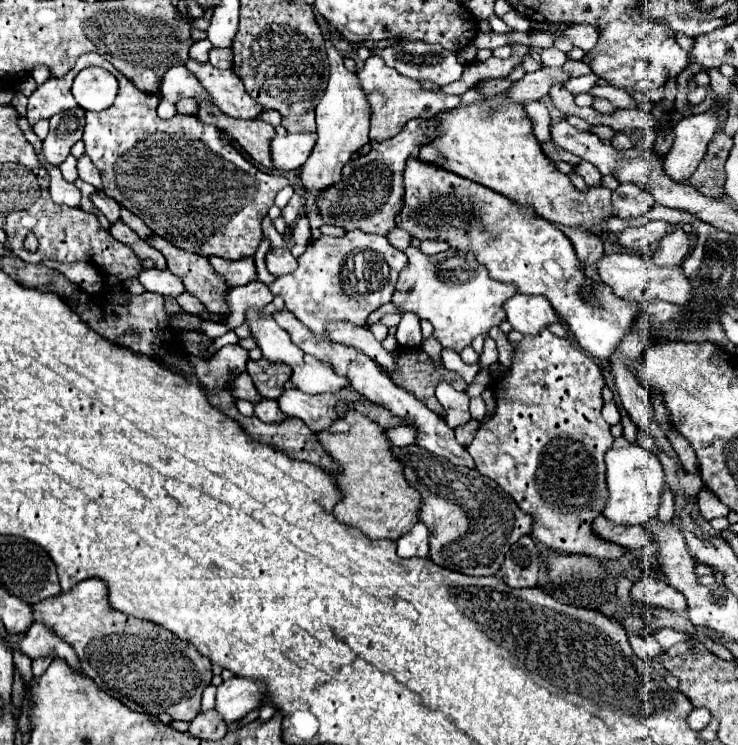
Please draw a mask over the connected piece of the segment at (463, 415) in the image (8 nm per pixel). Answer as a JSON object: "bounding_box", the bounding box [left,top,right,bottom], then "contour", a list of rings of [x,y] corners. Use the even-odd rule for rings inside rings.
{"bounding_box":[436,382,470,428],"contour":[[[440,382],[436,386],[436,398],[444,408],[444,422],[450,428],[462,426],[470,420],[466,392],[456,392],[448,382]]]}

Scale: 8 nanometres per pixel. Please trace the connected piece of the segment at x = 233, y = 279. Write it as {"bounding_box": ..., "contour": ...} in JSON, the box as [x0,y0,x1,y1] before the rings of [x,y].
{"bounding_box":[208,256,256,288],"contour":[[[210,256],[208,260],[210,260],[212,268],[216,270],[216,274],[220,274],[230,288],[242,286],[242,284],[248,284],[248,282],[256,280],[254,258],[232,262],[232,260],[224,260],[224,258],[218,258],[218,256]]]}

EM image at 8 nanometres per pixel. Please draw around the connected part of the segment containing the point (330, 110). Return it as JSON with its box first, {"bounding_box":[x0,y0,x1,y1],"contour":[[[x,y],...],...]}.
{"bounding_box":[300,40,368,212],"contour":[[[326,40],[326,54],[330,60],[330,78],[328,88],[316,106],[318,140],[310,158],[304,162],[300,174],[304,188],[310,192],[306,200],[306,212],[318,212],[314,204],[316,192],[320,192],[320,188],[326,188],[328,184],[336,184],[340,180],[340,170],[350,160],[352,152],[368,144],[368,102],[364,100],[364,92],[360,92],[356,74],[344,68],[342,56],[332,44],[332,40]]]}

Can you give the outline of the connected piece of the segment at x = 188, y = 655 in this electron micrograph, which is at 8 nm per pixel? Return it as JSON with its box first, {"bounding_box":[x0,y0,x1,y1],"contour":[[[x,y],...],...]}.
{"bounding_box":[32,578,212,720],"contour":[[[88,578],[68,592],[32,604],[34,622],[42,622],[68,642],[78,654],[84,674],[130,710],[150,716],[164,712],[174,720],[192,720],[200,710],[202,692],[212,680],[208,658],[200,656],[192,644],[172,636],[166,628],[116,612],[106,598],[106,584],[98,578]]]}

